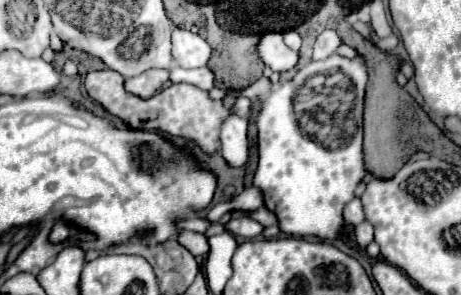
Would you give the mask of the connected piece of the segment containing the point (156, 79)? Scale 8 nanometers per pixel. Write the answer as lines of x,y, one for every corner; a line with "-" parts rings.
149,69
137,77
131,77
125,81
125,89
129,93
137,93
139,97
151,97
159,89
163,89
169,81
169,71
165,69

